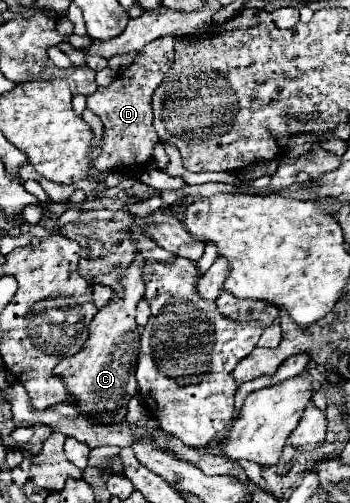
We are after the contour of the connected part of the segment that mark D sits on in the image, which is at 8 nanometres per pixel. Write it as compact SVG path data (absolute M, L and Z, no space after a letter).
M175 36L153 40L141 52L137 52L133 64L123 68L111 86L97 88L95 94L87 96L89 110L93 110L103 120L105 128L105 144L99 158L93 160L93 166L99 172L111 172L117 168L125 168L127 172L141 172L153 158L153 148L159 144L159 136L153 128L151 96L173 64L175 40Z

